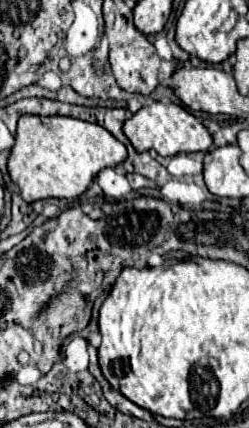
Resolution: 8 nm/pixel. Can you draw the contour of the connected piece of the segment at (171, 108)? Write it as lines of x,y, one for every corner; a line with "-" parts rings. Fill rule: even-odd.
152,101
148,107
142,107
124,123
124,133
134,145
136,151
154,149
158,155
176,155
176,153
192,153
192,151
208,151
212,145
212,135
202,125
202,119
188,113
184,107
176,103

